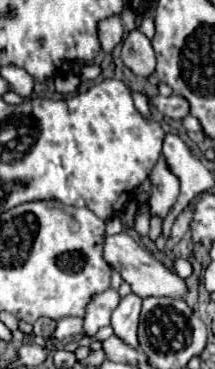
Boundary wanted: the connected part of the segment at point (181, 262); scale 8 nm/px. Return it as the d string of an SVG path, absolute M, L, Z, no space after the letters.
M181 256L173 258L173 270L175 270L181 278L189 278L189 276L193 274L193 266L189 264L189 260L185 260L185 258L181 258Z

